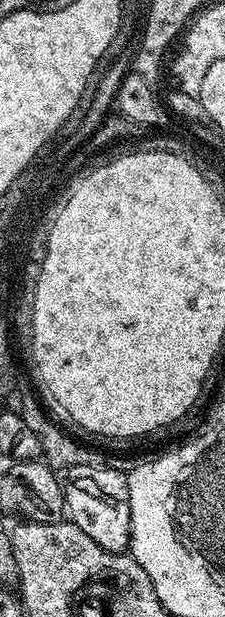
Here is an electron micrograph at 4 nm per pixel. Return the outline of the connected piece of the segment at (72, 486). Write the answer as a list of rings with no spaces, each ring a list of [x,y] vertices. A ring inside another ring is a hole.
[[[88,465],[69,467],[63,479],[68,522],[74,523],[95,545],[108,551],[124,552],[129,546],[131,505],[126,472],[115,469],[91,469]]]

